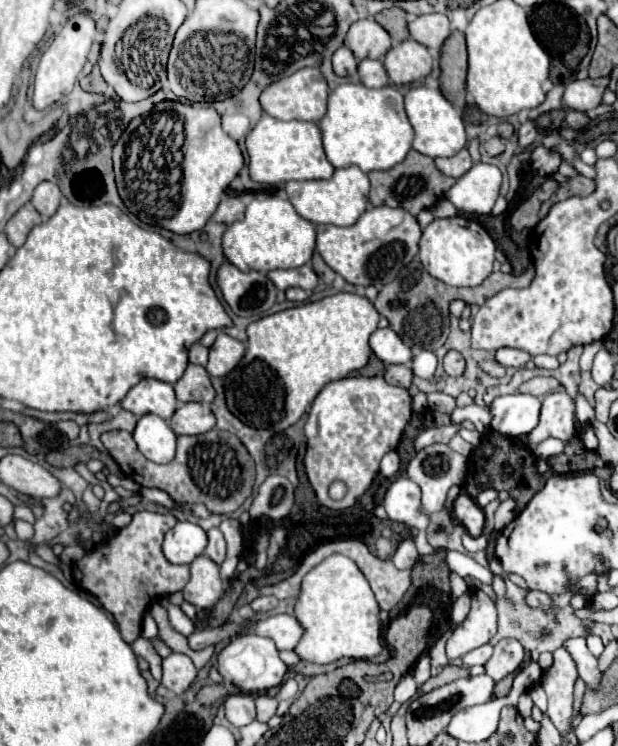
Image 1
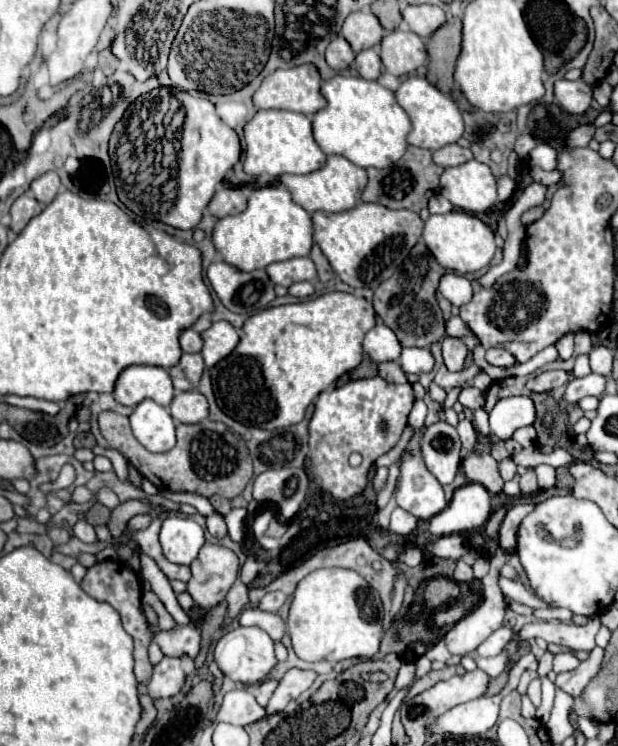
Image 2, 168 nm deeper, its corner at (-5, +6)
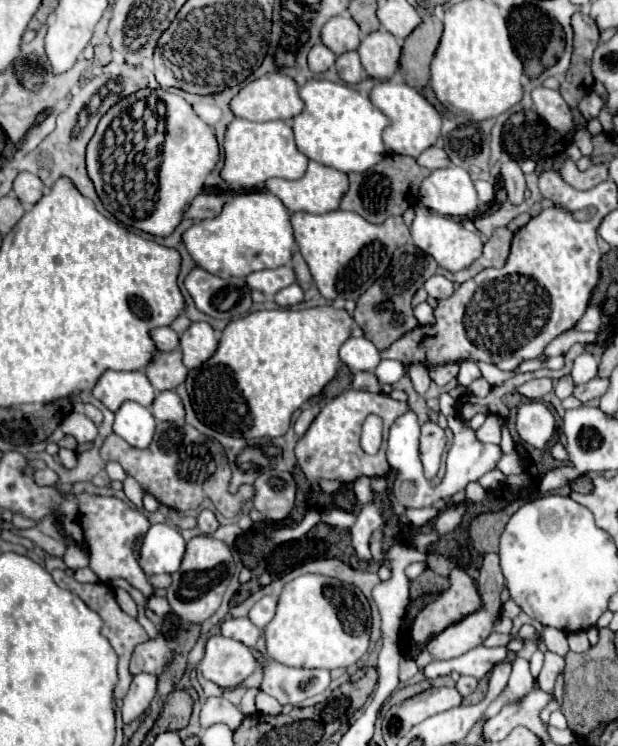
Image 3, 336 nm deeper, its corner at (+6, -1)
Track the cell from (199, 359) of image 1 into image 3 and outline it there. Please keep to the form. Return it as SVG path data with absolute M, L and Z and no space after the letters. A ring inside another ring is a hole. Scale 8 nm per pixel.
M168 326L152 330L152 338L154 338L156 348L160 352L172 352L172 350L176 350L180 346L180 336L172 328L168 328Z

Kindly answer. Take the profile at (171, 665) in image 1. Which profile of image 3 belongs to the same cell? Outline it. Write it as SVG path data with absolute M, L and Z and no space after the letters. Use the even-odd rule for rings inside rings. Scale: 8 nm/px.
M142 672L142 674L134 676L130 690L122 704L124 724L136 720L140 714L144 714L148 710L150 702L154 700L154 694L156 694L156 684L158 684L158 678L154 674Z

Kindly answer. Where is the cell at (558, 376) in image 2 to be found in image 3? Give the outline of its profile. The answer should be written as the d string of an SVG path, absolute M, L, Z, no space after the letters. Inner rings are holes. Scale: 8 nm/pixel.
M540 378L540 380L530 380L518 388L522 396L528 400L542 400L548 392L552 390L552 380L550 378Z

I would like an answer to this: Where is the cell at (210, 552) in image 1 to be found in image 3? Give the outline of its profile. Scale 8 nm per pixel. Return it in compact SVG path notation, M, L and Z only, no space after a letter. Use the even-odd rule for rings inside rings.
M202 510L200 516L198 516L198 530L206 536L212 536L218 528L218 520L216 516L210 512L210 510Z

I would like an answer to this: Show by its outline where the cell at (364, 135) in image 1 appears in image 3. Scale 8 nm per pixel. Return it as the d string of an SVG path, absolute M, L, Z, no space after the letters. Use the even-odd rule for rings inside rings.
M308 80L300 88L300 96L304 100L304 110L292 120L292 128L296 146L302 154L346 174L366 172L384 160L386 148L382 132L390 120L370 102L368 96L362 96L358 90L348 88L342 82L330 80Z

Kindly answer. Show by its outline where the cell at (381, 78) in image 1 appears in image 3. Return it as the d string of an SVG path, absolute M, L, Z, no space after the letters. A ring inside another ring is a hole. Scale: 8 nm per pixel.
M346 52L336 58L336 68L340 78L346 84L360 84L362 82L362 62L358 52Z

